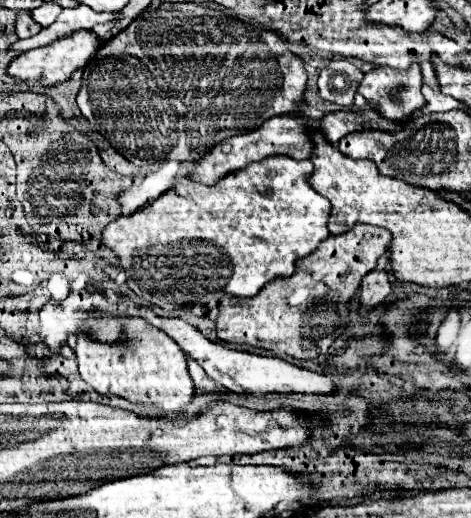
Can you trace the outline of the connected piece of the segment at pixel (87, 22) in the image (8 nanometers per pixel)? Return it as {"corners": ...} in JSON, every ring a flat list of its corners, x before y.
{"corners":[[80,4,76,8,64,10,52,26,42,28,36,36,27,39,17,39,12,46,9,46,9,49,26,52,26,50,32,50,32,48,38,48,38,46,46,46,46,44,54,42,56,38,68,36,68,34,72,34,72,32,76,32,80,28,90,30,96,24,110,22,110,20,116,18,116,14,118,12,96,12,96,10,90,10,88,6]]}

